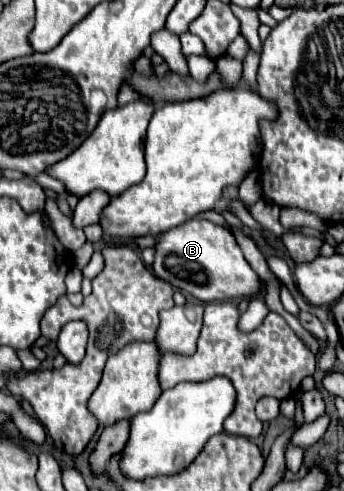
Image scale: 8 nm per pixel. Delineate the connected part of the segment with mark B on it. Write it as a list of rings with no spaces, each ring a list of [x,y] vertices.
[[[192,218],[172,232],[158,234],[152,270],[158,278],[170,282],[174,288],[184,290],[202,302],[254,296],[260,290],[260,278],[244,260],[234,234],[202,218]]]

